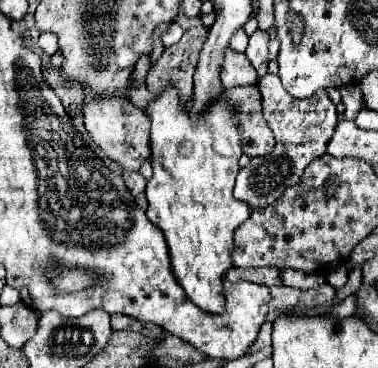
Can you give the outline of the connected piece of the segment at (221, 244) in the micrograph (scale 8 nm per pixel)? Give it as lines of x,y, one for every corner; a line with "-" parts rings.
167,85
163,93
147,103
145,113
151,119
151,165
153,177
147,181
147,217
157,225
167,239
171,267
185,289
187,297
207,313
221,313
225,307
221,277
231,269
231,249
233,249
233,231
249,219
249,205
233,197
235,177
239,173
239,157
243,155
241,133
239,133
239,113
227,103
225,91
205,107
201,115
191,117
189,103
179,99
175,85

